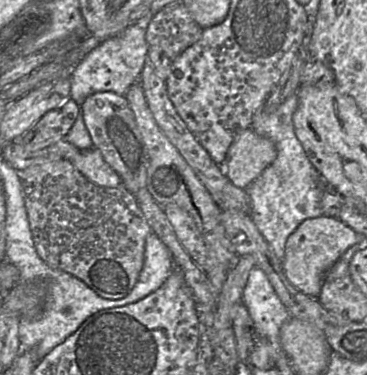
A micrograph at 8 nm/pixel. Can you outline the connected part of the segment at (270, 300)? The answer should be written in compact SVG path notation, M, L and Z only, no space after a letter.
M257 266L249 273L242 302L257 332L270 342L280 344L281 327L291 315L266 274Z

